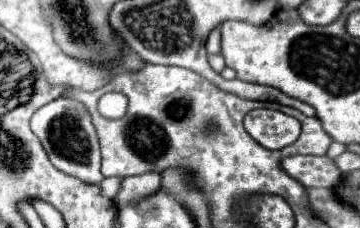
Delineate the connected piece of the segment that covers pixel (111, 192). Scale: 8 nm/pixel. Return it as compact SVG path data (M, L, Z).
M105 178L103 182L101 182L101 190L103 190L103 196L107 196L107 198L115 198L117 196L117 192L119 192L119 188L121 188L121 182L123 182L123 178Z

